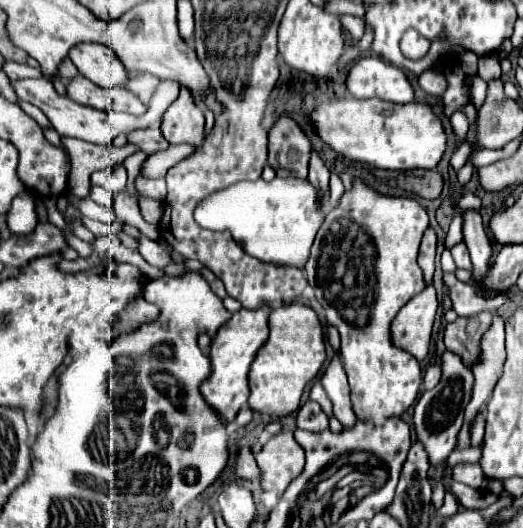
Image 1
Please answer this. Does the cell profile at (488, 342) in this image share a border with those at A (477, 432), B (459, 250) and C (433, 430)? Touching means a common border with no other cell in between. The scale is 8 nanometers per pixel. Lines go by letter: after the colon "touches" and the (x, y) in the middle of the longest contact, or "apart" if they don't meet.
A: touches (470, 425)
B: apart
C: touches (465, 407)

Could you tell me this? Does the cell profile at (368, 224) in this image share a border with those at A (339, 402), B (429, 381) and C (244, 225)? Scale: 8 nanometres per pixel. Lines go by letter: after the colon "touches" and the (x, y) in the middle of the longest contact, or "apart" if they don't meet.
A: touches (349, 387)
B: touches (421, 379)
C: touches (313, 240)

